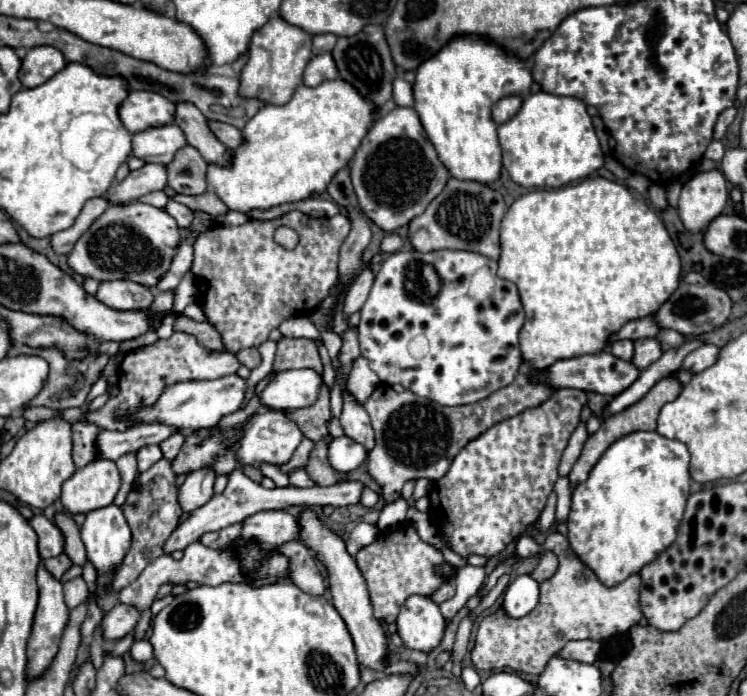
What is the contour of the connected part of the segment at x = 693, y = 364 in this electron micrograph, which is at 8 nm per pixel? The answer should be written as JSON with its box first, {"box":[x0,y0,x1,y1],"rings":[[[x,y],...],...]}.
{"box":[680,343,720,373],"rings":[[[710,343],[700,345],[698,349],[694,349],[694,351],[684,359],[684,363],[682,363],[680,369],[690,369],[692,373],[700,373],[700,371],[704,371],[704,369],[708,369],[710,365],[716,363],[718,353],[720,353],[720,347],[716,347],[716,345],[710,345]]]}

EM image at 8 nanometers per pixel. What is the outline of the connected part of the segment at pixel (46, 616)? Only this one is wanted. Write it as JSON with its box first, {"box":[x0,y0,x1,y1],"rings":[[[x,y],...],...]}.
{"box":[28,563,68,679],"rings":[[[40,563],[38,567],[38,591],[40,591],[40,599],[38,599],[38,609],[34,615],[34,625],[32,625],[32,635],[28,641],[28,679],[40,677],[48,665],[52,663],[56,651],[58,651],[58,643],[62,637],[62,631],[68,623],[68,607],[62,595],[62,583],[52,577],[52,573],[46,571],[44,563]]]}

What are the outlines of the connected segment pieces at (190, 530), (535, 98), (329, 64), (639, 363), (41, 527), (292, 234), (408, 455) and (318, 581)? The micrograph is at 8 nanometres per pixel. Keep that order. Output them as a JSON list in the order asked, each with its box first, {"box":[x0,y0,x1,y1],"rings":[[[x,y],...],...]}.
[{"box":[164,469,362,553],"rings":[[[236,469],[236,473],[230,473],[230,481],[228,481],[224,493],[214,495],[208,501],[208,505],[196,509],[196,513],[192,513],[192,517],[188,517],[188,521],[180,523],[180,527],[166,541],[164,553],[172,553],[176,549],[186,549],[192,541],[198,541],[204,533],[224,529],[232,523],[240,523],[240,521],[244,521],[244,517],[250,517],[250,515],[260,513],[260,511],[286,509],[286,507],[324,507],[324,505],[342,507],[342,505],[354,505],[354,503],[360,501],[360,493],[362,493],[362,483],[360,481],[344,481],[344,483],[336,483],[336,485],[330,485],[330,487],[312,487],[312,489],[296,489],[296,487],[264,489],[262,485],[248,479],[240,469]]]},{"box":[498,91,604,189],"rings":[[[544,91],[528,95],[520,111],[510,121],[498,125],[498,141],[502,165],[514,183],[528,189],[562,187],[586,179],[604,167],[604,155],[592,119],[584,101],[578,97],[558,97]]]},{"box":[304,53,338,87],"rings":[[[322,53],[308,61],[306,71],[304,71],[304,85],[316,87],[326,79],[336,79],[336,77],[338,77],[338,73],[336,73],[336,63],[332,61],[332,55]]]},{"box":[632,337,662,369],"rings":[[[656,337],[634,341],[632,363],[638,369],[646,369],[650,363],[654,363],[656,359],[660,359],[660,355],[662,355],[662,349],[660,349],[660,341]]]},{"box":[28,515,64,559],"rings":[[[34,515],[28,523],[32,525],[32,529],[38,535],[38,553],[42,559],[56,557],[64,551],[64,547],[62,547],[64,539],[52,521],[48,521],[42,515]]]},{"box":[274,227,298,249],"rings":[[[288,227],[276,229],[274,239],[276,239],[282,247],[286,247],[286,249],[294,249],[294,247],[298,245],[298,235],[296,235],[296,231],[294,231],[294,229],[288,229]]]},{"box":[364,363,552,503],"rings":[[[522,363],[516,383],[498,389],[496,393],[488,395],[484,401],[476,401],[472,405],[458,405],[458,407],[444,407],[428,401],[426,397],[416,397],[412,391],[394,391],[390,385],[380,383],[372,395],[366,399],[364,409],[372,419],[372,429],[376,431],[376,445],[368,453],[368,473],[382,489],[382,499],[386,503],[394,503],[400,499],[402,485],[410,479],[426,477],[430,481],[440,479],[452,459],[460,453],[460,449],[476,439],[480,433],[490,429],[494,423],[504,421],[522,413],[524,409],[536,407],[552,395],[548,385],[534,385],[528,381],[528,375],[534,369],[528,363]]]},{"box":[278,541,326,595],"rings":[[[290,541],[278,547],[290,559],[290,579],[310,595],[324,595],[326,587],[316,567],[314,555],[302,541]]]}]

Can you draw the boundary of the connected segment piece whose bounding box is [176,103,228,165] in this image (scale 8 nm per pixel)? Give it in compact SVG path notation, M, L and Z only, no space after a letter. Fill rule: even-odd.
M192 103L176 105L176 125L186 133L188 143L200 151L206 163L212 165L212 161L224 161L228 147L218 141L218 137L210 129L208 119Z

